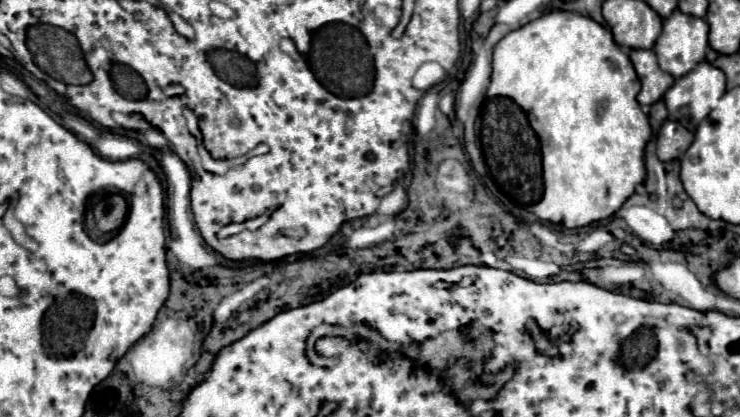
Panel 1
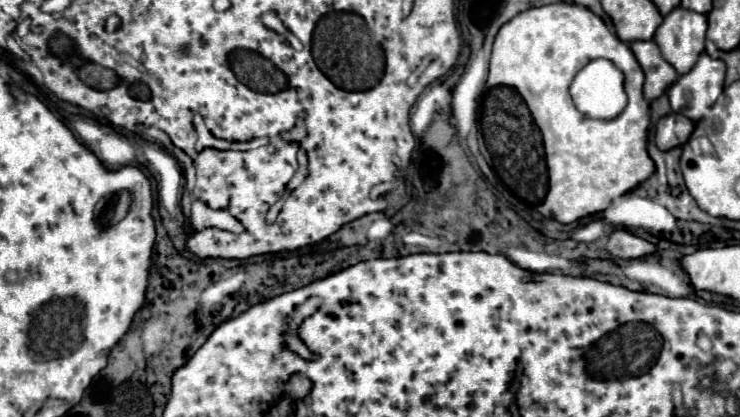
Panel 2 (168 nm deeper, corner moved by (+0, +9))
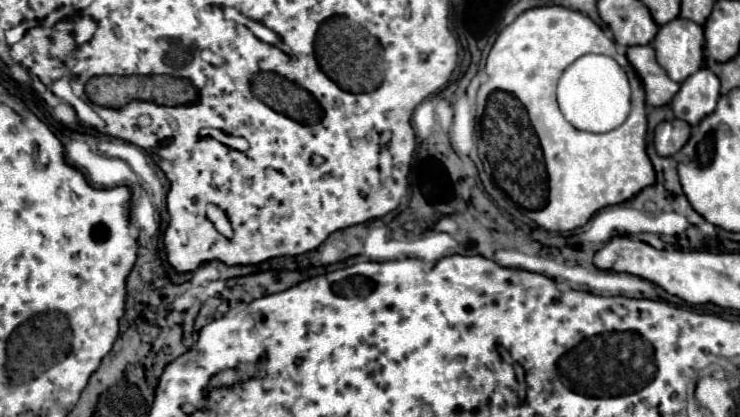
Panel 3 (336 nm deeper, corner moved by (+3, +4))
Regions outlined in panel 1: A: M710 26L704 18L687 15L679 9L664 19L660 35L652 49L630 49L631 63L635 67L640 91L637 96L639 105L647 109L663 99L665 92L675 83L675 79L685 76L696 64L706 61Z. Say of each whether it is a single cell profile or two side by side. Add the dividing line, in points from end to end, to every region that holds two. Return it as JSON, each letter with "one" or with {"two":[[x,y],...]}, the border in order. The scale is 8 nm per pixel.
{"A":{"two":[[652,49],[658,65],[675,78]]}}

